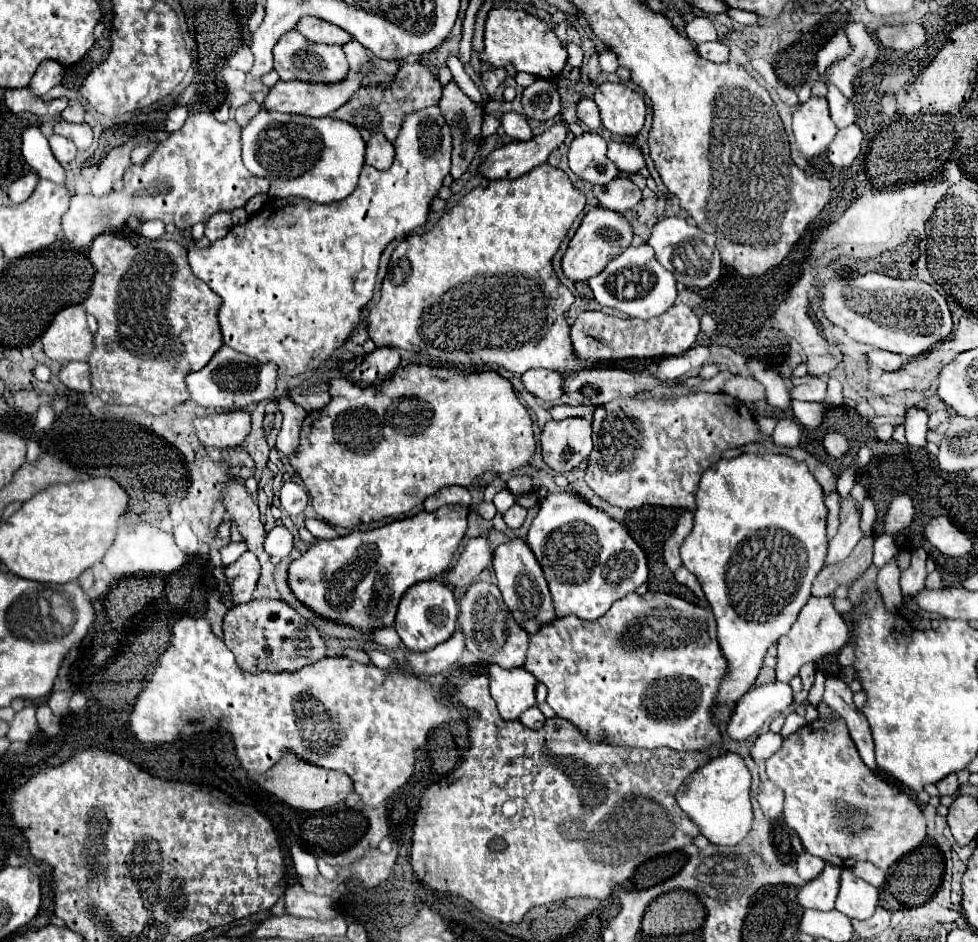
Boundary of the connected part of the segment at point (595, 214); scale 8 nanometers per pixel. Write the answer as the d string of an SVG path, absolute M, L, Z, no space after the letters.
M602 206L592 208L592 210L584 216L580 228L576 230L574 238L572 238L570 244L568 244L566 254L562 256L564 276L570 278L570 280L574 280L574 282L578 282L578 280L588 280L588 278L600 274L600 272L604 270L604 266L606 266L612 258L616 258L620 252L624 252L624 250L630 246L632 236L634 236L634 234L632 234L632 228L630 228L628 220L626 220L622 214L610 212L610 210L602 208Z

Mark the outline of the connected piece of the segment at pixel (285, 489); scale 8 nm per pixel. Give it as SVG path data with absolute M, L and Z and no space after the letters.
M286 482L282 486L282 490L280 490L280 504L290 516L302 514L306 510L306 506L308 506L308 494L300 484Z

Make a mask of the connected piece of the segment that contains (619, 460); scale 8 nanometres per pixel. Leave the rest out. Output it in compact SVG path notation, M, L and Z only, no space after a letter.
M690 394L674 396L670 400L612 400L596 408L592 418L594 430L594 450L588 456L586 484L612 506L634 510L646 504L694 510L694 494L702 472L720 460L720 454L728 448L740 448L760 438L760 430L750 414L750 410L736 398L728 394Z

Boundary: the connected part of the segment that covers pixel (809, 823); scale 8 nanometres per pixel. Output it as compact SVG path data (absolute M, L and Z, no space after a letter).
M818 718L794 734L786 736L782 748L766 760L768 778L786 794L782 821L796 830L804 850L834 866L854 866L858 860L868 860L882 870L888 870L896 860L916 850L926 838L926 820L920 806L898 788L876 776L860 758L844 720Z

